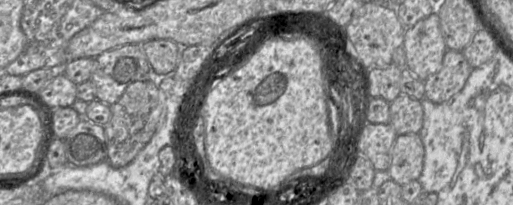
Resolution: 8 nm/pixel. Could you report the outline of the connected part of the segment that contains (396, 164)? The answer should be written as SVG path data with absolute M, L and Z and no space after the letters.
M418 133L398 135L391 149L390 177L400 186L418 180L423 170L425 149Z

